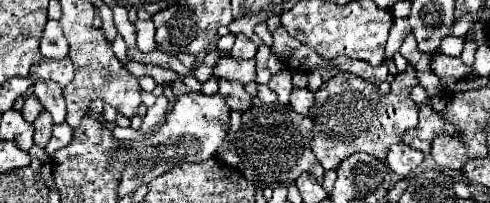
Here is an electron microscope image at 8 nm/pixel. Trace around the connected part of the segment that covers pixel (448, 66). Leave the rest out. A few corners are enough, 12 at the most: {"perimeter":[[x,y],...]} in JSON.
{"perimeter":[[432,52],[431,70],[438,78],[464,78],[474,72],[460,58]]}

